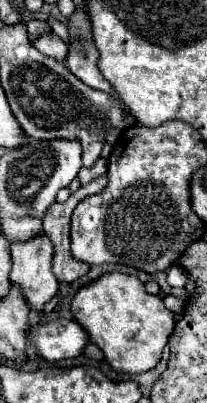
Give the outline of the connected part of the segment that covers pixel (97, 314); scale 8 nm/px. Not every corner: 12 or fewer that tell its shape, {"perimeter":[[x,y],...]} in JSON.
{"perimeter":[[120,272],[72,314],[116,372],[152,370],[176,320]]}

